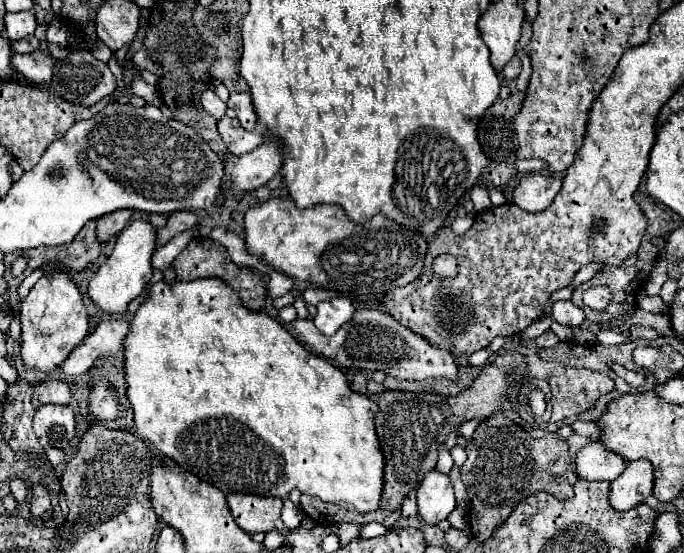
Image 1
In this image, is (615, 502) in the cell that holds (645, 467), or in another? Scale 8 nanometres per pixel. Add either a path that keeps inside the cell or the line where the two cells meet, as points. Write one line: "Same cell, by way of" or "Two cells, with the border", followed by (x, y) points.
Same cell, by way of (629, 483)

